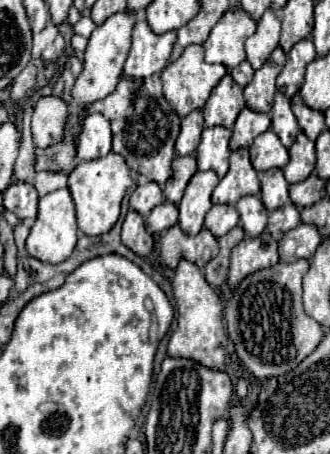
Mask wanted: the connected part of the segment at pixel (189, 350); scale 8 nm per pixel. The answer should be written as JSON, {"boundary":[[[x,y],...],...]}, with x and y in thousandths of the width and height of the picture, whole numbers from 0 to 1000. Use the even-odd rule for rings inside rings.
{"boundary":[[[548,575],[542,588],[530,593],[530,615],[524,615],[524,650],[542,685],[542,716],[536,729],[512,747],[506,778],[512,786],[555,786],[609,800],[615,808],[639,808],[652,817],[682,813],[682,764],[688,764],[688,733],[676,720],[676,672],[664,650],[633,632],[621,619],[615,601],[591,579],[579,575]]]}

